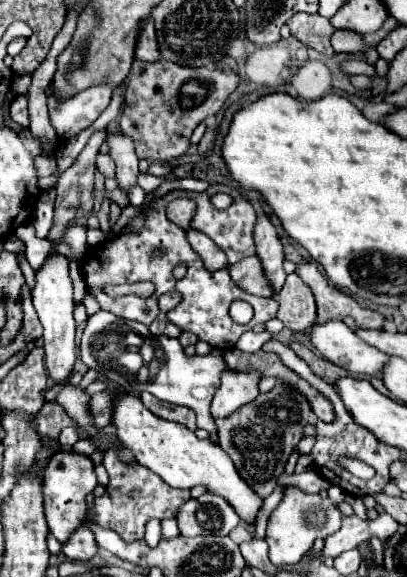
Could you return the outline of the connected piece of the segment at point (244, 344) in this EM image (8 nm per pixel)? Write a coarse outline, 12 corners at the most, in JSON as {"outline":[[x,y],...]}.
{"outline":[[245,332],[235,346],[245,352],[261,350],[271,334]]}

